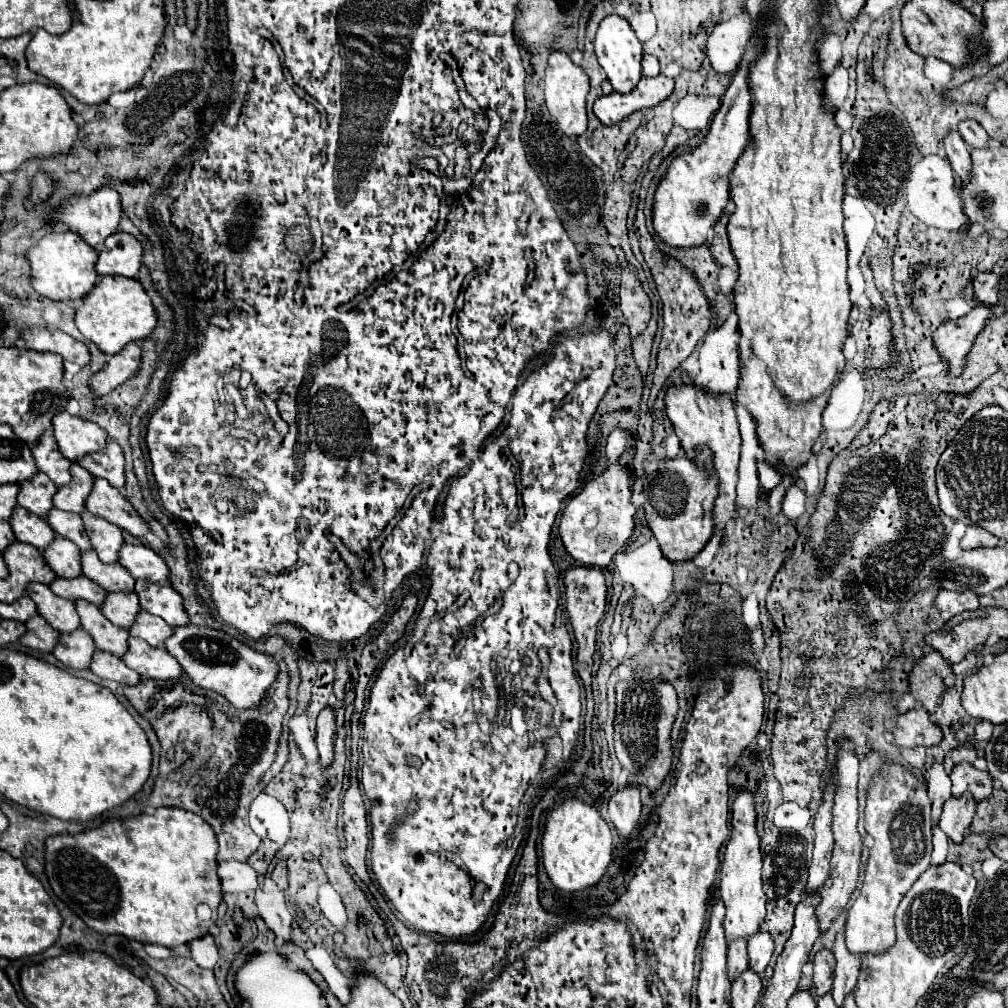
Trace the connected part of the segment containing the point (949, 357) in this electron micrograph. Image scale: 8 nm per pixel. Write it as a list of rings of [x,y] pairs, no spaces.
[[[976,306],[966,316],[958,320],[948,320],[932,334],[932,344],[938,350],[940,358],[948,364],[948,376],[956,376],[962,372],[962,364],[966,362],[966,352],[970,344],[974,344],[974,336],[986,324],[986,316],[992,316],[990,306]]]

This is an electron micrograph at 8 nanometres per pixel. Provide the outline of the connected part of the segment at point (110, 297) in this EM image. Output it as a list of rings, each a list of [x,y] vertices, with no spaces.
[[[102,276],[96,286],[82,298],[82,306],[76,308],[74,322],[86,340],[94,342],[104,354],[112,356],[128,342],[148,336],[154,330],[156,312],[138,280],[124,276]]]

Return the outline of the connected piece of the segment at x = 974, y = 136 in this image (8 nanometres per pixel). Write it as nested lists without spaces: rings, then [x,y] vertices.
[[[966,120],[966,122],[958,124],[958,132],[970,148],[986,148],[988,146],[986,130],[980,124],[974,124],[974,120]]]

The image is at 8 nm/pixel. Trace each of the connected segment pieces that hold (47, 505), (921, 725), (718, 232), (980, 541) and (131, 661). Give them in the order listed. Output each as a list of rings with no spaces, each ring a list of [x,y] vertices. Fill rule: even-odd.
[[[38,472],[32,478],[18,482],[18,488],[18,504],[40,518],[46,518],[46,512],[52,508],[52,496],[56,492],[54,482],[46,474]]]
[[[922,704],[896,718],[896,730],[892,732],[892,736],[896,746],[908,748],[934,746],[938,744],[938,740],[942,740],[942,732],[938,732],[938,726],[930,720]]]
[[[724,214],[718,224],[714,226],[714,238],[712,238],[712,244],[710,244],[710,252],[714,256],[714,260],[720,264],[720,266],[728,266],[732,270],[738,270],[738,264],[736,264],[736,258],[730,250],[730,244],[728,244],[728,234],[726,234],[726,224],[728,224],[728,216]]]
[[[968,526],[964,538],[960,540],[962,548],[992,548],[998,542],[996,536],[992,536],[990,532],[978,528],[978,526]]]
[[[138,638],[128,640],[128,652],[122,656],[122,660],[142,678],[178,680],[182,674],[180,664],[164,648],[154,648]]]

